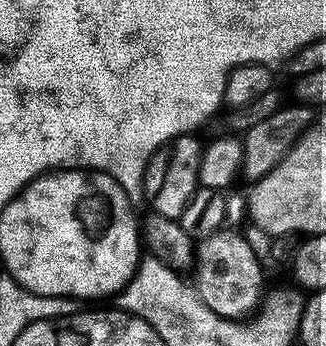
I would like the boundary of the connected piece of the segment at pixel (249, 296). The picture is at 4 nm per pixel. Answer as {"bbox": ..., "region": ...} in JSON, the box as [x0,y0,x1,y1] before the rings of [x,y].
{"bbox":[192,229,262,320],"region":[[[219,229],[206,236],[197,244],[193,252],[192,272],[194,271],[193,286],[202,303],[225,319],[239,320],[242,314],[257,301],[262,293],[262,267],[254,256],[254,247],[242,235],[234,231]]]}

